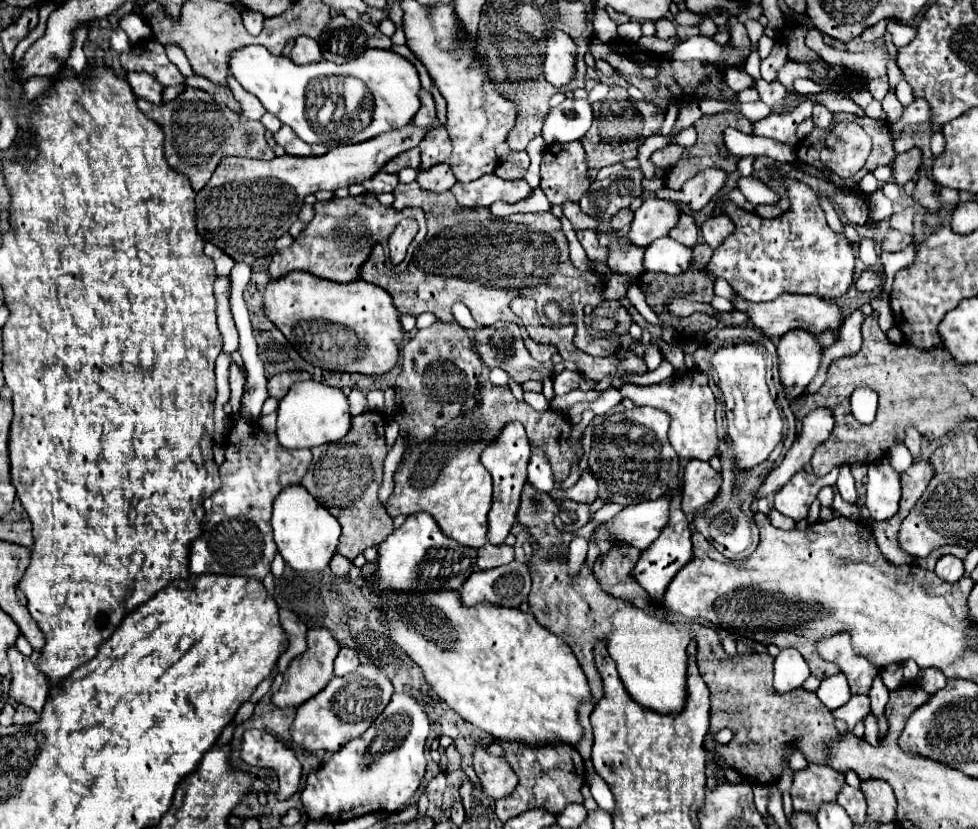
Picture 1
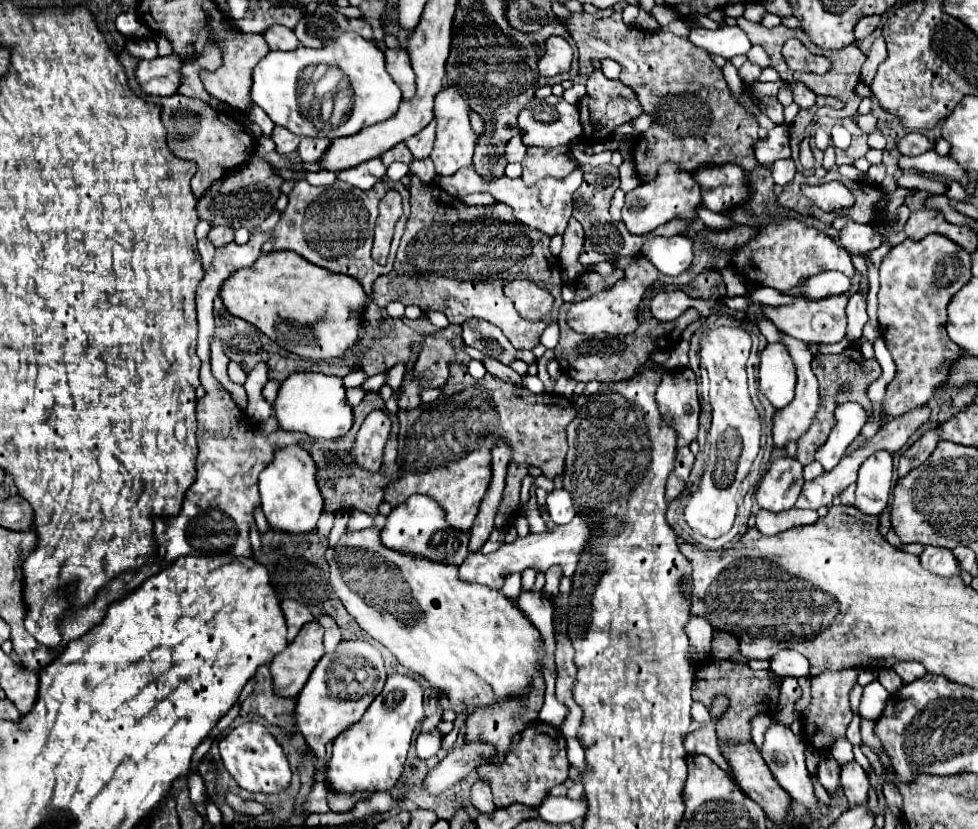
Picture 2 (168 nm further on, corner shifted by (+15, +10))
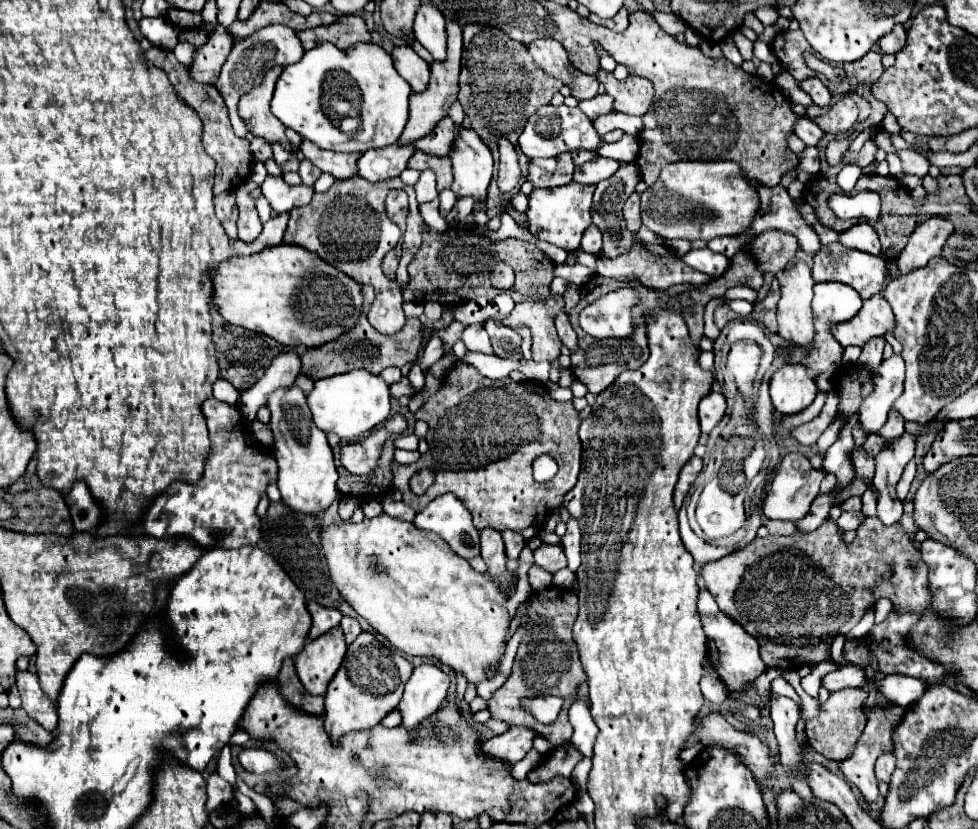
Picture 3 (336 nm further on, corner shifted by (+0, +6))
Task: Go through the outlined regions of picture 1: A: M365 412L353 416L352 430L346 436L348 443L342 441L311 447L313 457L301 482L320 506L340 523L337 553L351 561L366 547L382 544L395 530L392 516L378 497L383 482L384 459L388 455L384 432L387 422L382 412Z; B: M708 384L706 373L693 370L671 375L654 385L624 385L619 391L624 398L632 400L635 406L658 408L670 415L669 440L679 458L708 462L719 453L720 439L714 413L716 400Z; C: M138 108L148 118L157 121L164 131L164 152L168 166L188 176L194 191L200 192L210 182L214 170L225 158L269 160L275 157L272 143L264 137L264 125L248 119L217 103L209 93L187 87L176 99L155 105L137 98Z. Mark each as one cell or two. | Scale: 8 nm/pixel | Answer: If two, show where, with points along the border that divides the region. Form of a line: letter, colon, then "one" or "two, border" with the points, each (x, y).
A: one
B: one
C: one

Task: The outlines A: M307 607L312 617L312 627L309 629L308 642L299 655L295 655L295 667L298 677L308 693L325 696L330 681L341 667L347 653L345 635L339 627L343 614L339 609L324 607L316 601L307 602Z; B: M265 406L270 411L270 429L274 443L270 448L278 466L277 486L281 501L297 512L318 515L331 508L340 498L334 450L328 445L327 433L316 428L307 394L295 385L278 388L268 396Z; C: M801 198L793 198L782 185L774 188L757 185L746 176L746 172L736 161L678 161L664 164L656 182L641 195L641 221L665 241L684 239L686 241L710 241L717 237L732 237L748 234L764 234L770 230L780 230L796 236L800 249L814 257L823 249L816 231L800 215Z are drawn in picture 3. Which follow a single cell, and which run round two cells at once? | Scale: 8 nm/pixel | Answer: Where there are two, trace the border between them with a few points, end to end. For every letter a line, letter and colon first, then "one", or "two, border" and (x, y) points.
A: two, border (338, 627), (332, 627), (308, 641)
B: one
C: two, border (758, 185), (756, 194), (759, 197), (760, 210), (741, 234)

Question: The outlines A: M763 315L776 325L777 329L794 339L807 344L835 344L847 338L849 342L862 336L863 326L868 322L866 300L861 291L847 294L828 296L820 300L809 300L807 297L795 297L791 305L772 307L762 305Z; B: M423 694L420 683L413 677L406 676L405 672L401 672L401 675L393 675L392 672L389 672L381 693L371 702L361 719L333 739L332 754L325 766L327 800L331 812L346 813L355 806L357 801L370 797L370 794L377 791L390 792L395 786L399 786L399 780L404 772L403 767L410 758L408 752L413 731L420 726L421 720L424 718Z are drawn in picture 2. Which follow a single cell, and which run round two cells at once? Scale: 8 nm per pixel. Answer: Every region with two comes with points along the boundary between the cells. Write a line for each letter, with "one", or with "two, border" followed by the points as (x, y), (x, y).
A: two, border (848, 297), (844, 309), (846, 337)
B: two, border (328, 792), (352, 794), (367, 791), (370, 793)

